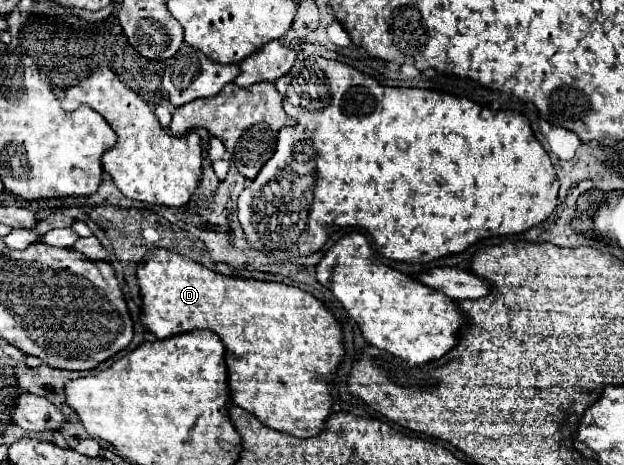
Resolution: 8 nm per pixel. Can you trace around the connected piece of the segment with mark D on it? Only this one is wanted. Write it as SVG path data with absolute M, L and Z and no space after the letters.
M164 248L150 250L146 260L138 264L136 276L144 304L140 322L158 340L196 328L212 330L220 336L226 348L226 364L234 404L258 416L266 426L298 438L312 438L324 430L326 418L332 414L334 404L330 384L334 382L346 352L342 326L320 300L316 300L310 292L278 282L222 276L186 256L168 252Z

